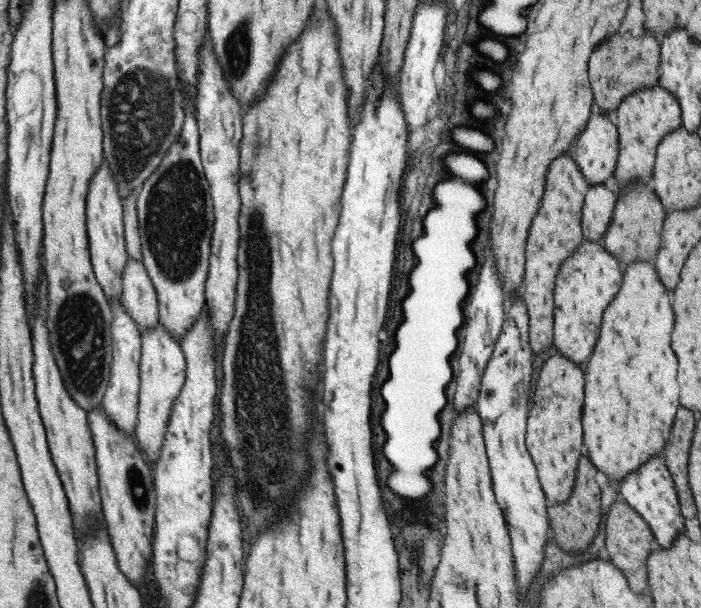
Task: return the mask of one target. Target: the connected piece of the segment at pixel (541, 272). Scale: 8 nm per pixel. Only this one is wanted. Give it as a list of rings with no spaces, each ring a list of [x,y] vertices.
[[[559,156],[551,162],[545,174],[545,192],[536,212],[525,246],[525,276],[523,276],[523,302],[529,316],[529,348],[536,358],[551,344],[551,310],[553,310],[553,282],[559,264],[571,256],[583,241],[580,227],[580,210],[589,185],[569,156]]]

